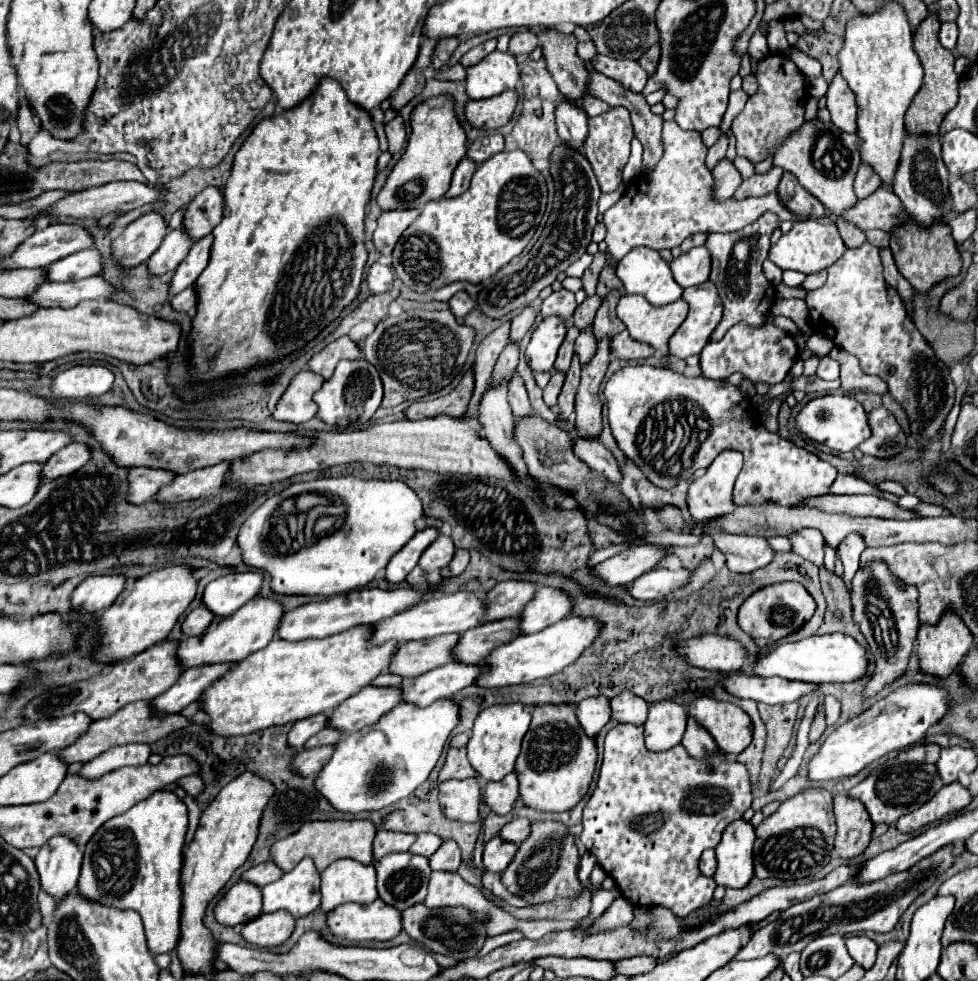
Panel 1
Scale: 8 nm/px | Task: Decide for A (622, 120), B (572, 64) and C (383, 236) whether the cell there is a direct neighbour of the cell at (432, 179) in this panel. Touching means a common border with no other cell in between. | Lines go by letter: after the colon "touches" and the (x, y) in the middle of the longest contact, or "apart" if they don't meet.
A: apart
B: apart
C: touches (401, 209)

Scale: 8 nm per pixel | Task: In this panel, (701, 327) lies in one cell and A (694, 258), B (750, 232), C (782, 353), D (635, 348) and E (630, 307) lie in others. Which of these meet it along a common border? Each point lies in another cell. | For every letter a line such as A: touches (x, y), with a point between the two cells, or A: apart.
A: touches (695, 285)
B: touches (722, 306)
C: touches (703, 348)
D: apart
E: touches (679, 326)

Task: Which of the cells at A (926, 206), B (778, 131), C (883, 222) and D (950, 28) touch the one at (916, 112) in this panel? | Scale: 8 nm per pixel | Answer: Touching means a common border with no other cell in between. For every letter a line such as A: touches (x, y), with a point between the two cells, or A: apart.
A: touches (922, 132)
B: apart
C: apart
D: touches (941, 43)

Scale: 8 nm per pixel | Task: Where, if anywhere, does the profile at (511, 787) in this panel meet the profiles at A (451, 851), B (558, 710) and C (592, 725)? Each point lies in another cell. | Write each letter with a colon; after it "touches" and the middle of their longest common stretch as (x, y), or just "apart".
A: apart
B: touches (518, 782)
C: apart

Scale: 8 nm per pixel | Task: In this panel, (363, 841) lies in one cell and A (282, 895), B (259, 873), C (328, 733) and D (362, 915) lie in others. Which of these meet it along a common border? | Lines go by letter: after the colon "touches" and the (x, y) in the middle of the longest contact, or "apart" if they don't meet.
A: touches (301, 860)
B: touches (277, 865)
C: apart
D: apart

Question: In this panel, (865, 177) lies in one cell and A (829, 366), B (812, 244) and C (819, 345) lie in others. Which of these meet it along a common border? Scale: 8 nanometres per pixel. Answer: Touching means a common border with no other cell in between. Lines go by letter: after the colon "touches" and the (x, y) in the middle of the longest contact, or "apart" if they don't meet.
A: apart
B: apart
C: apart

